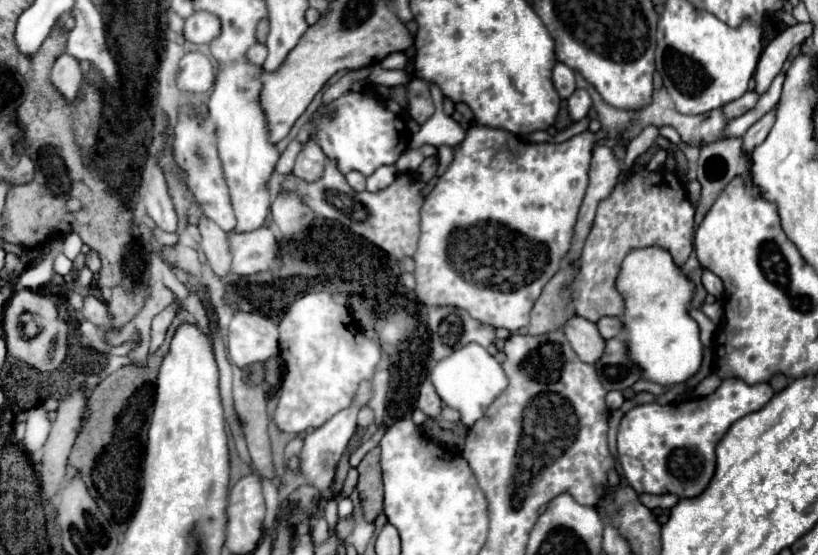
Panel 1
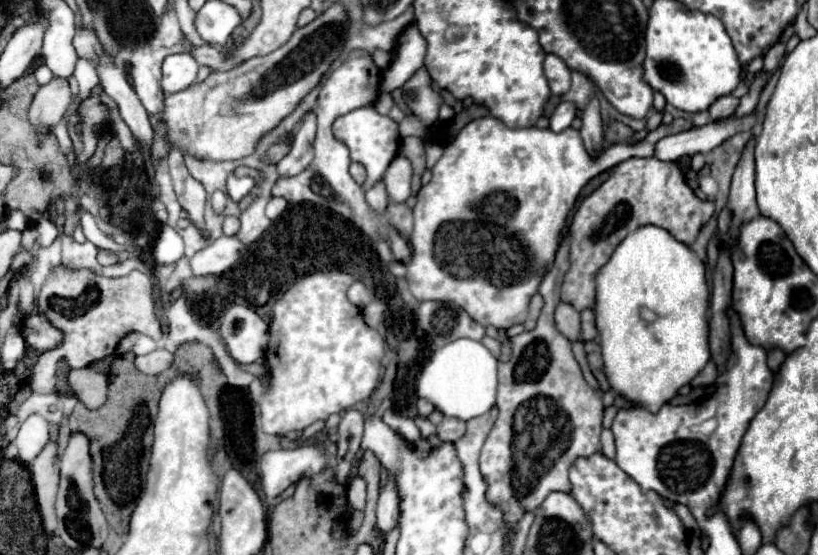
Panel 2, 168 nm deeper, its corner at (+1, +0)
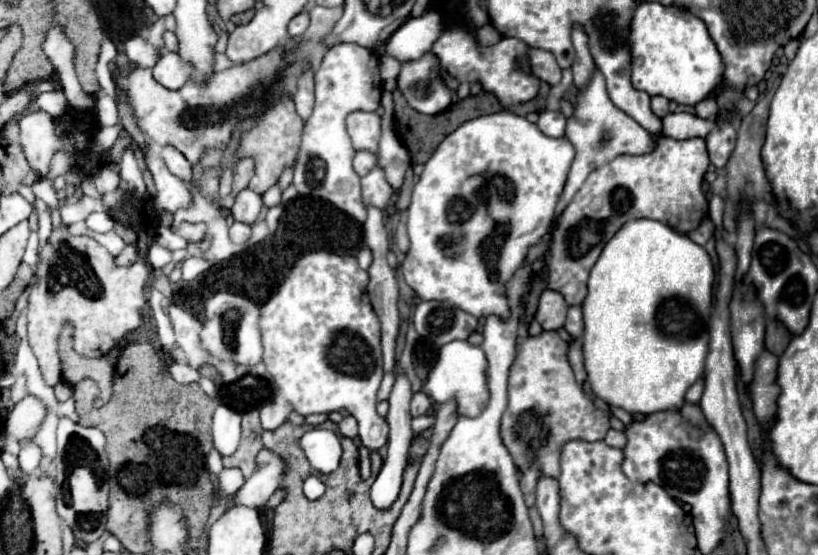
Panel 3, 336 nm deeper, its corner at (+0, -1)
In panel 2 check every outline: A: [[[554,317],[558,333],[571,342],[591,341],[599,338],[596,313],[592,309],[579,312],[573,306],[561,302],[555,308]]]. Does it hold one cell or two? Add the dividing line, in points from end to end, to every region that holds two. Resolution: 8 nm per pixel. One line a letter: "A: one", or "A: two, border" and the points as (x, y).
A: two, border (580, 312), (580, 337), (582, 340)

